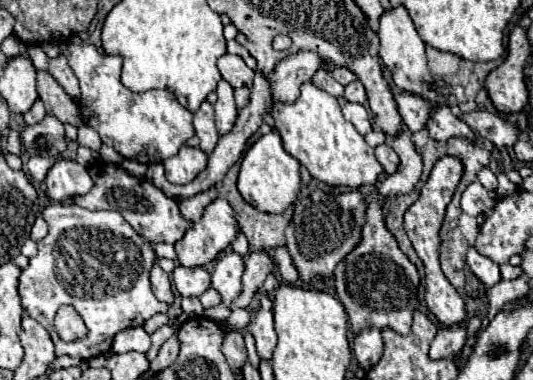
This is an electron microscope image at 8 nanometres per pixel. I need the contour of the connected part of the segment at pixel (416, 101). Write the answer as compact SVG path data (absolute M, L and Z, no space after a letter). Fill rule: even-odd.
M401 93L395 97L397 101L397 107L399 107L399 113L405 121L405 125L411 129L411 131L421 131L425 129L427 125L427 119L429 115L433 113L433 105L429 105L429 101L425 101L423 97L419 95L411 95L411 93Z

